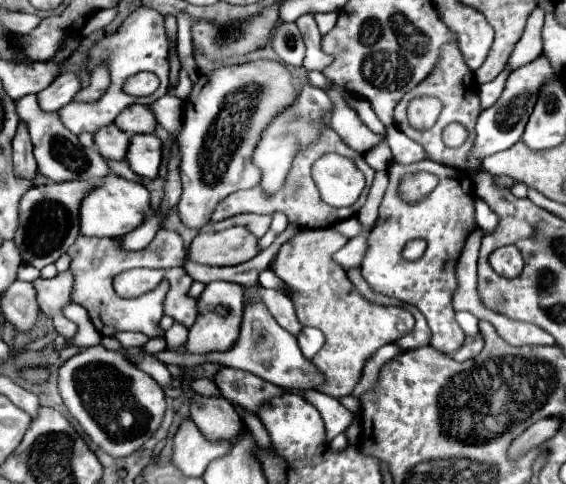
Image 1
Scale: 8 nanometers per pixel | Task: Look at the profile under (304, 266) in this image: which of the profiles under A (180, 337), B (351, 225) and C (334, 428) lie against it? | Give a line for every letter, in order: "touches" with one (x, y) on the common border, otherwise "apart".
A: apart
B: touches (339, 233)
C: touches (326, 395)

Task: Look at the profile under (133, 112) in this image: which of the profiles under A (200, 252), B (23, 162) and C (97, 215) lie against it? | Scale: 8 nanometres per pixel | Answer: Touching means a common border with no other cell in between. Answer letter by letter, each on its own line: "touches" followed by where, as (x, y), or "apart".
A: apart
B: apart
C: apart

